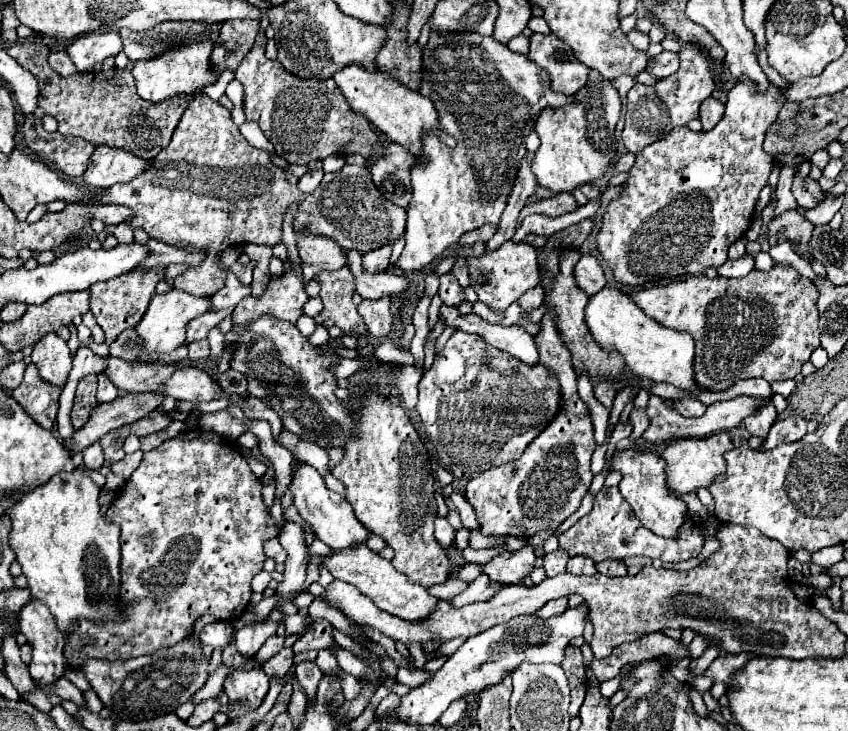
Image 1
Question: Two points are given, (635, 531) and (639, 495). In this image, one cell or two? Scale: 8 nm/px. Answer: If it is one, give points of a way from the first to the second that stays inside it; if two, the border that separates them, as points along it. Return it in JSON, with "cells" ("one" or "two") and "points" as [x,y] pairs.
{"cells":"two","points":[[618,487],[622,497],[632,506],[633,512],[644,527],[662,537],[675,537]]}

